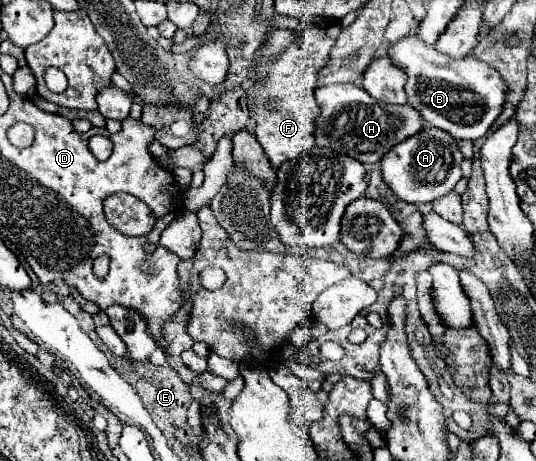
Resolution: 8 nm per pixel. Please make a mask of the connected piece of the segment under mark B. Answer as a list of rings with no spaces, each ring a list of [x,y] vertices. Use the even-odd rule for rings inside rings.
[[[407,35],[397,43],[391,43],[387,47],[387,55],[407,77],[405,93],[409,97],[409,105],[417,109],[429,125],[451,133],[455,141],[475,141],[483,137],[501,113],[507,85],[487,63],[473,57],[445,57],[445,53],[439,53],[433,45],[423,43],[415,35]]]

